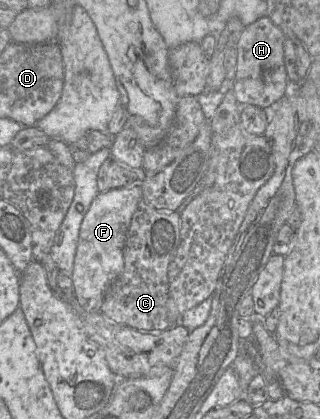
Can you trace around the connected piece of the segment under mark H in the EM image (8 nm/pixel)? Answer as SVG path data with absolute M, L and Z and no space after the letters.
M267 16L244 28L236 47L237 71L233 83L235 97L240 105L272 110L290 90L284 61L285 38L283 31Z

